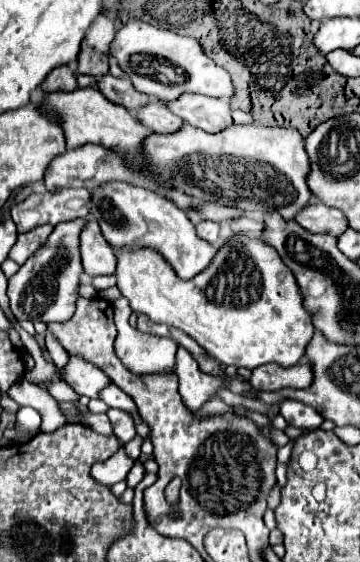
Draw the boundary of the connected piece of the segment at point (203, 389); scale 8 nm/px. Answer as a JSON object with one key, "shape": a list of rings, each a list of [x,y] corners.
{"shape":[[[181,346],[177,350],[177,370],[175,372],[179,378],[179,394],[183,396],[183,404],[191,412],[197,412],[205,404],[205,400],[209,400],[211,396],[217,394],[219,388],[223,388],[219,380],[211,380],[209,376],[203,376],[193,356]]]}

